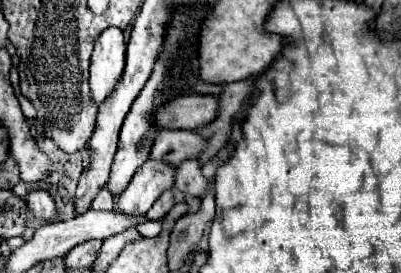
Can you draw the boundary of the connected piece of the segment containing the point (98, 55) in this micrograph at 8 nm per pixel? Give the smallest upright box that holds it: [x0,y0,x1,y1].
[91,26,125,104]

